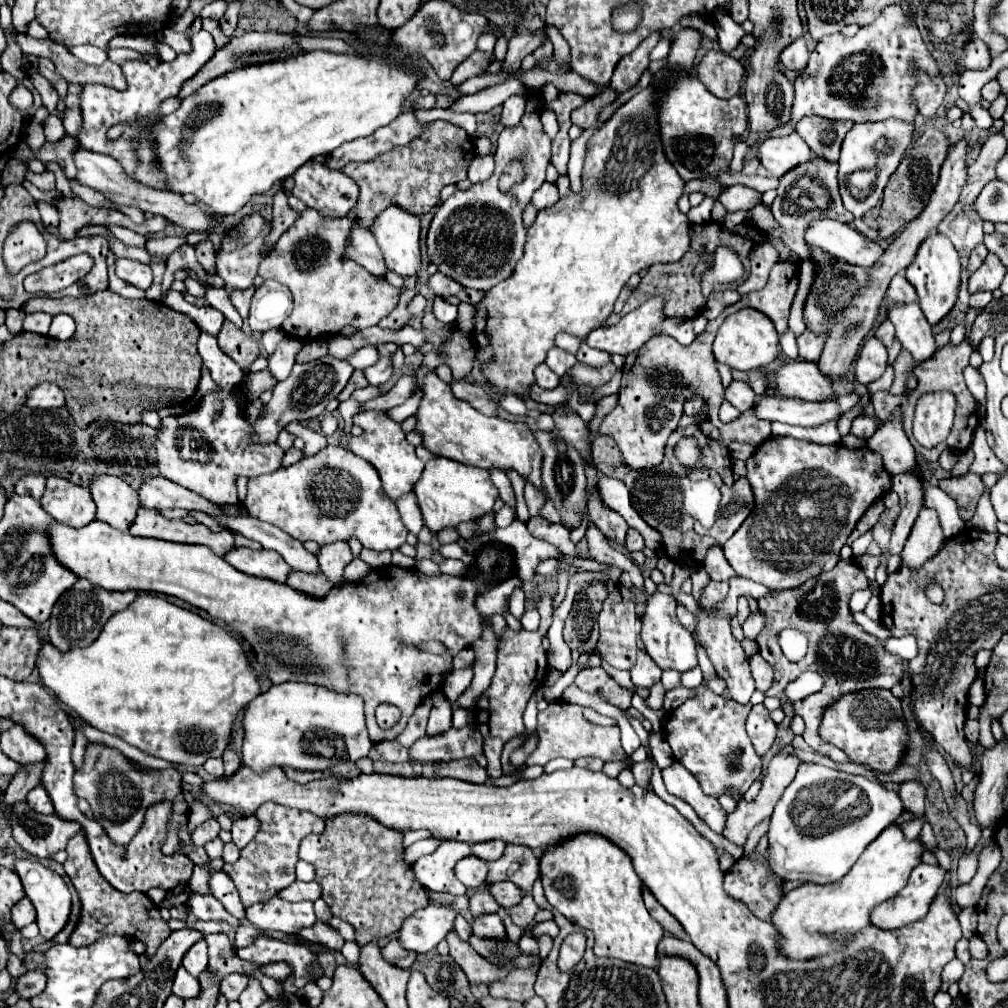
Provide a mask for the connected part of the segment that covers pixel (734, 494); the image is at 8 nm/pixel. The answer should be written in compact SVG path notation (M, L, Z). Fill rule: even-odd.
M739 478L733 486L721 484L719 490L721 490L721 504L715 524L711 528L703 528L699 522L695 522L695 532L711 536L717 540L717 544L723 546L749 516L753 508L753 492L747 478Z

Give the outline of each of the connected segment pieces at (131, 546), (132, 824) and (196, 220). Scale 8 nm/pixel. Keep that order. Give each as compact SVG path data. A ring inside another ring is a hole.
M93 520L89 526L85 528L69 528L65 524L55 524L49 528L49 536L51 536L51 546L53 546L53 552L57 556L57 560L67 566L71 572L75 572L77 576L81 578L87 578L91 584L95 586L101 586L105 590L143 590L143 592L161 592L161 594L169 594L169 596L177 596L197 608L203 608L213 620L219 620L223 622L227 628L239 632L247 642L249 646L253 648L255 652L255 658L257 662L265 668L269 680L273 684L281 684L281 682L309 682L309 684L315 684L315 686L325 686L325 688L331 688L331 690L337 690L341 694L359 694L363 700L365 700L365 718L367 718L367 730L369 730L369 738L373 744L379 744L379 742L391 742L391 740L397 740L397 736L403 732L403 728L407 726L407 720L411 718L411 714L415 712L415 708L429 696L433 696L435 692L441 692L443 688L443 682L445 678L451 674L451 660L457 652L461 652L463 648L467 648L467 644L471 646L483 632L483 618L479 614L479 610L473 606L475 604L475 598L479 594L479 584L469 578L469 576L451 576L451 574L437 574L437 576L427 576L415 568L399 568L399 566L385 566L385 568L377 568L377 570L371 570L363 580L359 582L353 582L353 584L345 584L345 586L339 586L339 588L331 588L331 592L327 596L307 596L305 592L293 592L291 586L287 584L275 584L275 580L259 580L255 576L247 576L235 568L231 568L231 564L227 564L221 556L215 556L209 548L203 548L199 544L175 544L175 542L165 542L165 540L151 540L151 538L135 538L131 536L129 532L119 532L115 528L111 528L109 524L103 524L99 520ZM457 592L463 592L465 596L463 598L457 598ZM429 640L439 640L447 646L447 654L443 656L437 656L437 654L431 654L431 652L425 652L419 648L419 644L423 642L429 642ZM379 704L393 704L401 710L401 720L389 728L389 730L383 730L377 726L375 722L375 708Z
M87 744L83 768L79 772L75 772L75 776L73 776L75 794L79 798L85 798L91 804L91 812L93 812L95 820L105 828L111 842L119 844L119 846L127 846L133 840L133 836L137 834L137 830L141 828L143 816L147 810L147 802L159 802L159 800L173 802L175 812L173 812L173 818L169 824L171 828L169 828L169 834L165 840L165 854L177 852L177 848L181 844L177 832L179 832L179 826L187 824L187 816L189 816L189 806L181 792L181 774L173 768L151 770L151 772L143 774L143 772L137 772L121 752L113 750L115 754L101 754L103 750L107 750L107 746ZM157 782L161 786L161 794L155 790Z
M79 148L75 152L75 164L77 164L77 176L75 180L83 186L89 186L97 192L101 192L107 200L111 200L113 204L119 206L135 206L143 212L151 212L151 214L161 214L169 220L173 220L175 224L187 228L187 230L207 230L211 226L215 226L215 218L209 216L203 208L199 208L197 204L185 204L181 194L169 192L169 190L155 190L155 188L147 188L145 184L139 184L135 180L131 180L127 176L127 172L123 172L121 164L105 154L97 154L85 148Z

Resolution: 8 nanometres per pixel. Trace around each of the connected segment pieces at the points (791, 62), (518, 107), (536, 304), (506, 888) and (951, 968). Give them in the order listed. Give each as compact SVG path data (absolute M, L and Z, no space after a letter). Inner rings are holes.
M799 38L793 44L789 44L783 52L781 52L781 62L795 72L801 72L807 66L807 58L809 58L809 50L805 46L805 40Z
M511 96L511 98L507 98L507 100L503 102L501 122L503 122L505 126L515 126L515 124L521 120L523 112L525 112L525 100L521 100L521 98L517 98L517 96Z
M647 86L645 90L641 90L637 96L633 96L627 104L623 104L613 116L611 120L607 120L587 142L587 154L585 154L585 164L583 164L583 174L581 174L581 192L569 192L569 196L561 198L557 204L549 206L549 208L543 208L537 212L537 218L535 222L529 226L527 230L527 242L525 242L525 254L523 254L523 260L519 260L519 264L515 266L515 272L503 280L503 284L491 288L485 292L483 300L473 304L475 308L475 324L485 324L483 326L483 336L487 338L487 346L493 348L493 358L491 362L485 362L481 364L481 372L485 374L487 382L491 384L491 388L495 392L499 390L510 390L509 393L516 394L520 397L529 397L529 390L531 390L531 384L535 384L535 376L533 376L533 370L539 362L545 360L547 352L555 346L555 336L561 332L577 336L578 338L585 339L591 330L599 328L603 324L603 320L607 320L613 312L613 306L615 306L615 300L621 292L621 288L627 284L629 276L635 274L635 272L641 272L643 268L649 268L651 264L655 262L677 262L681 260L681 256L689 250L689 218L677 208L677 200L681 198L683 194L683 180L681 176L675 172L675 168L667 162L665 154L663 154L663 148L661 148L661 140L659 140L659 126L657 126L657 108L655 108L655 92L651 90L651 86Z
M493 882L489 884L489 888L491 888L491 896L495 896L495 900L503 908L511 908L519 904L519 900L525 896L513 882Z
M953 958L953 960L943 968L943 982L951 982L951 986L949 986L951 998L959 996L959 978L961 978L961 974L963 974L963 964L961 964L957 958Z

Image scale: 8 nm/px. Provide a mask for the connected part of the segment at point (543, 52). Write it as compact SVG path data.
M539 31L539 35L545 37L545 43L539 48L537 48L534 51L533 55L536 60L541 63L545 60L549 60L549 58L551 58L551 56L553 55L554 50L551 41L546 37L546 35L542 31Z

